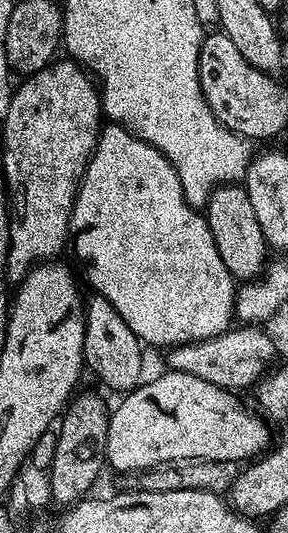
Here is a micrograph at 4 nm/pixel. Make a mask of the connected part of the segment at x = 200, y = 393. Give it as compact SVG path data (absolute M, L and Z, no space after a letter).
M163 371L160 377L155 377L152 381L144 380L120 400L124 401L116 409L114 406L110 410L106 464L110 468L112 465L119 473L139 475L172 463L196 459L247 463L258 458L272 444L271 433L267 430L268 422L258 412L250 413L235 397L238 396L234 392L213 383L205 383L205 379L197 379L197 375Z

